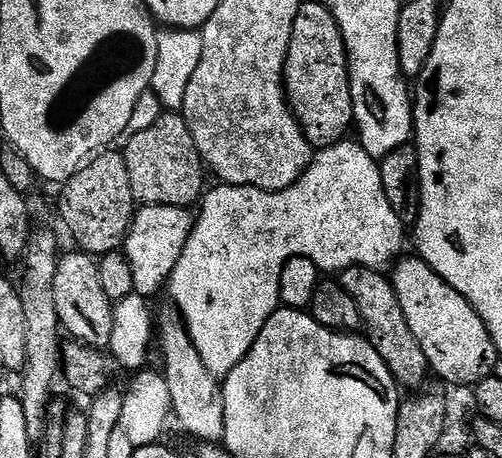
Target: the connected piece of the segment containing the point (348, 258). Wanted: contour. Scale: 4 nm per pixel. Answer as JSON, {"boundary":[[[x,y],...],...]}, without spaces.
{"boundary":[[[344,140],[332,146],[326,146],[324,150],[315,150],[307,171],[292,186],[284,190],[262,190],[252,186],[225,186],[222,184],[216,185],[216,187],[216,190],[208,189],[201,199],[201,205],[198,207],[199,214],[197,210],[191,235],[185,244],[185,252],[181,252],[181,260],[177,260],[177,268],[173,268],[165,290],[166,293],[171,293],[171,298],[175,301],[176,306],[174,309],[181,315],[183,324],[186,326],[206,370],[217,380],[226,378],[229,372],[244,359],[249,348],[253,346],[257,336],[260,335],[261,328],[280,307],[281,270],[291,257],[307,257],[315,262],[316,268],[320,272],[326,272],[326,270],[342,272],[354,266],[360,266],[362,270],[383,272],[404,253],[403,230],[405,230],[405,223],[399,219],[397,212],[393,212],[393,207],[389,205],[389,200],[385,197],[385,184],[381,184],[379,162],[373,156],[369,156],[369,152],[365,152],[365,148],[359,145],[358,141]]]}

